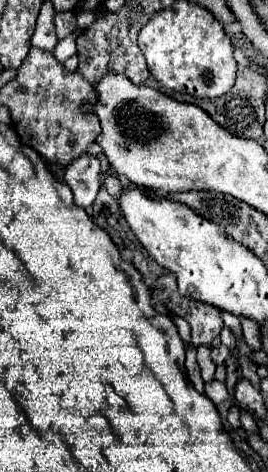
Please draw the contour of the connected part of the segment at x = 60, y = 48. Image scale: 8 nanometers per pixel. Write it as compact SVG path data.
M69 34L67 38L63 38L57 46L55 46L55 50L53 50L53 54L55 54L55 58L59 60L59 62L65 62L67 58L71 58L73 54L75 54L75 34Z

